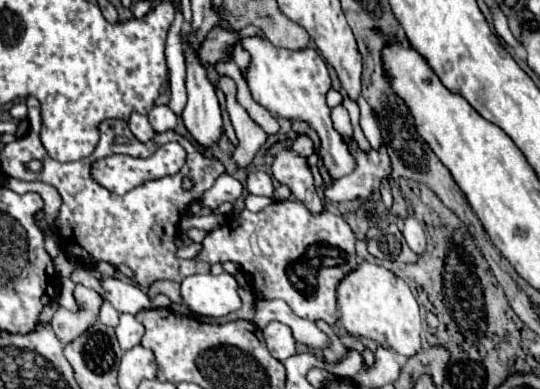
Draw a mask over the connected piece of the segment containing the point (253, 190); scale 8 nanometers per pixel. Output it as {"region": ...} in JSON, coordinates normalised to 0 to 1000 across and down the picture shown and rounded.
{"region":[[[461,442],[457,452],[457,488],[461,499],[480,499],[480,504],[502,504],[506,499],[506,463],[494,442]]]}

